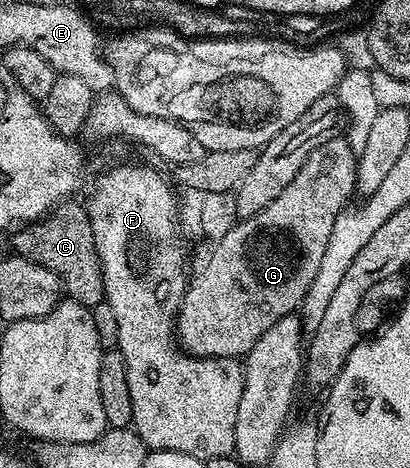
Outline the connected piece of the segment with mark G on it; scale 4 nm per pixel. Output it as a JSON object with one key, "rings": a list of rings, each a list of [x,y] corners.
{"rings":[[[327,138],[316,145],[312,150],[312,154],[308,154],[304,166],[300,166],[300,174],[296,174],[296,178],[292,178],[292,182],[288,182],[288,186],[284,186],[284,194],[279,194],[274,201],[268,202],[268,206],[264,210],[260,210],[260,214],[252,214],[239,219],[234,228],[210,248],[212,249],[210,257],[207,258],[202,272],[196,273],[195,276],[193,273],[189,277],[186,292],[183,294],[182,301],[178,307],[178,318],[174,321],[174,330],[179,349],[185,352],[186,355],[203,356],[204,358],[212,358],[213,356],[216,358],[244,358],[250,353],[252,346],[256,346],[256,342],[260,342],[260,336],[266,330],[276,326],[276,322],[280,322],[280,318],[291,316],[301,309],[304,298],[312,286],[312,278],[316,278],[316,270],[320,270],[320,261],[324,259],[324,250],[328,250],[328,238],[332,238],[332,226],[336,222],[338,215],[351,203],[350,195],[355,195],[358,182],[356,154],[350,149],[346,138],[334,139]]]}

